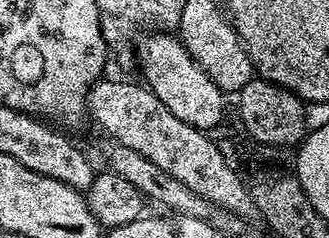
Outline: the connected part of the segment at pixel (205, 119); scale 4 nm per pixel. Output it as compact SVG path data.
M155 31L144 36L137 45L137 69L143 72L142 84L151 89L153 95L157 95L181 122L200 131L212 131L222 123L225 95L217 83L201 71L178 36L167 31Z

